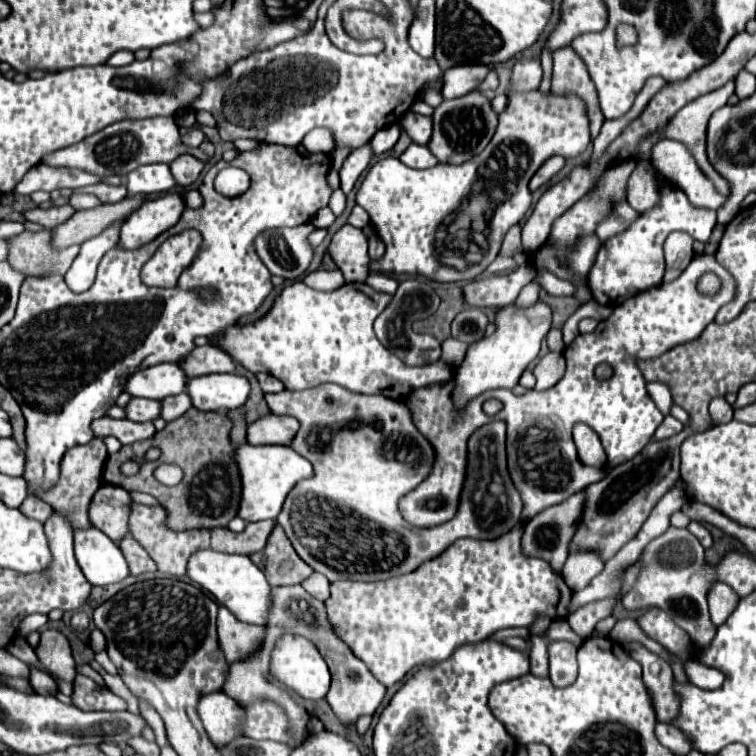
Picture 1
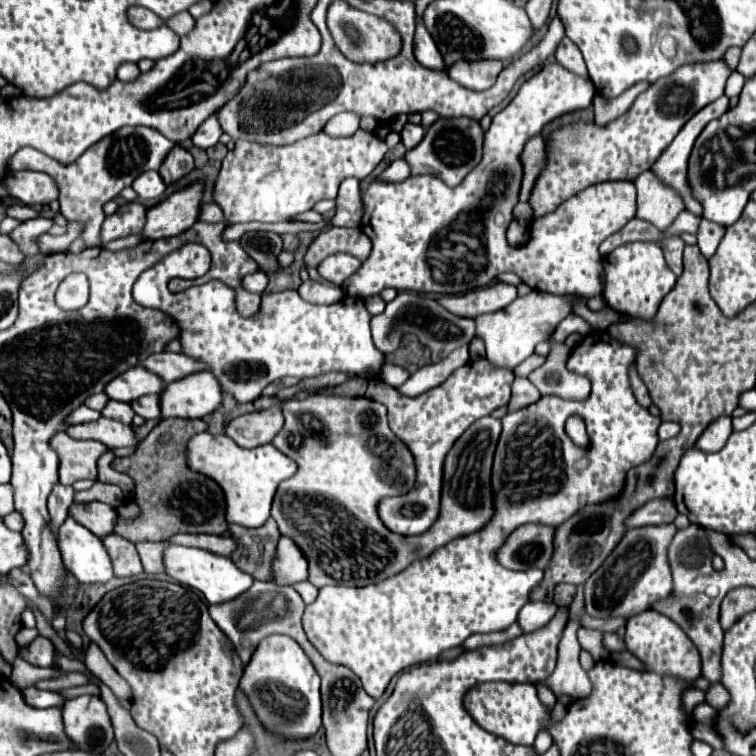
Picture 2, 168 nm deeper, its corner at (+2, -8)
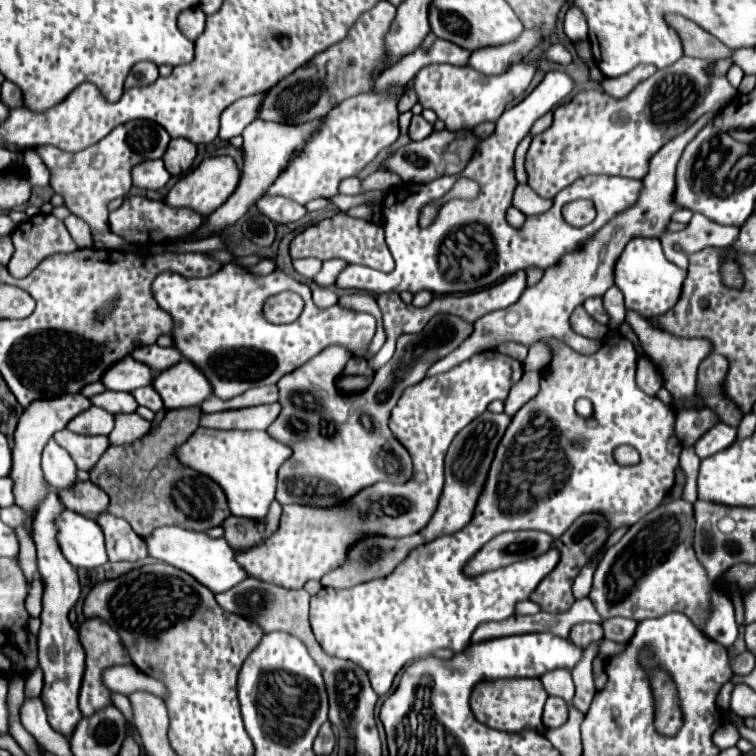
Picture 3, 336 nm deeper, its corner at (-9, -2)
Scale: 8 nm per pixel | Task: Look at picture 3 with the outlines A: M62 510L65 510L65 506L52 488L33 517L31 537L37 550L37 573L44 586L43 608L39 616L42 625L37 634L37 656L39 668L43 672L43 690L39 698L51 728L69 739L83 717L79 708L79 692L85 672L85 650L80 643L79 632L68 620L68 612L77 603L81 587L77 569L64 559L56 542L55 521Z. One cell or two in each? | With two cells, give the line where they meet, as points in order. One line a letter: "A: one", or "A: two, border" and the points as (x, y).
A: one

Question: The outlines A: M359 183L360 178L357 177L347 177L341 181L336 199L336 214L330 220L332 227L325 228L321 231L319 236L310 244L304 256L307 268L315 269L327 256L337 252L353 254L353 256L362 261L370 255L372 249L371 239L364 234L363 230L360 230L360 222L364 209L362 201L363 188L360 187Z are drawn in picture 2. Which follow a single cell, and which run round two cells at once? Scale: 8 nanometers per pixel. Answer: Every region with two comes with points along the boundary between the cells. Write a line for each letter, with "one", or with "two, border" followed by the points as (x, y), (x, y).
A: two, border (332, 225), (346, 227), (359, 227)

